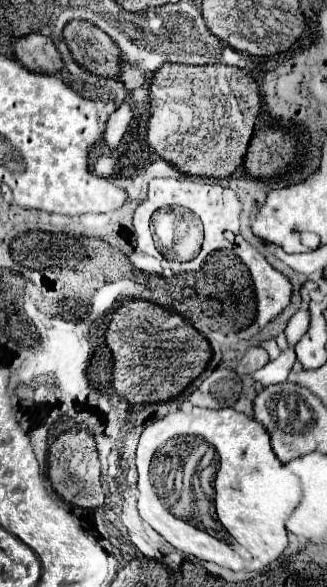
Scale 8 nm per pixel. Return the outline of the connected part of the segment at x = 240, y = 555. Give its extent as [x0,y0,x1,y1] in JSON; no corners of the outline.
[136,407,300,571]

